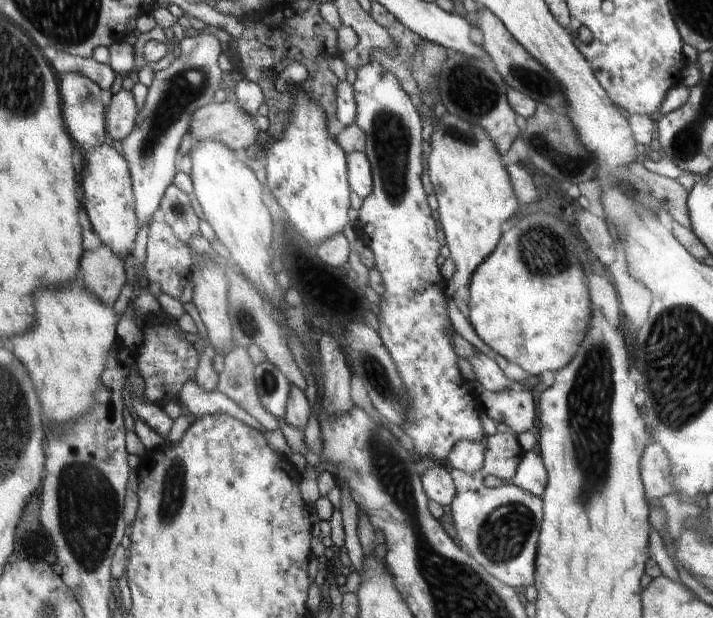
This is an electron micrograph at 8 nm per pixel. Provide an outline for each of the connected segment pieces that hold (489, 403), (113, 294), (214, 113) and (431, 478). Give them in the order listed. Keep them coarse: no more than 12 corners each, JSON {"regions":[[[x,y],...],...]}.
{"regions":[[[507,389],[480,396],[494,423],[516,436],[534,428],[532,391]],[[102,242],[84,254],[87,288],[115,305],[128,282],[122,257]],[[230,98],[192,116],[186,142],[248,149],[258,130]],[[448,466],[421,476],[428,499],[450,506],[457,494]]]}

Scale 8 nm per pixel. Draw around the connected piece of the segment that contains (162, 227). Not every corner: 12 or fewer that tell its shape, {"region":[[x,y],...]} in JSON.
{"region":[[153,221],[145,274],[179,300],[190,278],[189,248]]}

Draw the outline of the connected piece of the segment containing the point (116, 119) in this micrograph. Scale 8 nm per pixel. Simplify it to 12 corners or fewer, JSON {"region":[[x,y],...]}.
{"region":[[115,90],[107,130],[123,142],[135,132],[140,113],[132,90]]}

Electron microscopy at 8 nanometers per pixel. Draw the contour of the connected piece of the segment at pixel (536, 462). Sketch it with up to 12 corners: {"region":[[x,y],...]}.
{"region":[[525,451],[513,482],[542,498],[547,470],[536,452]]}

